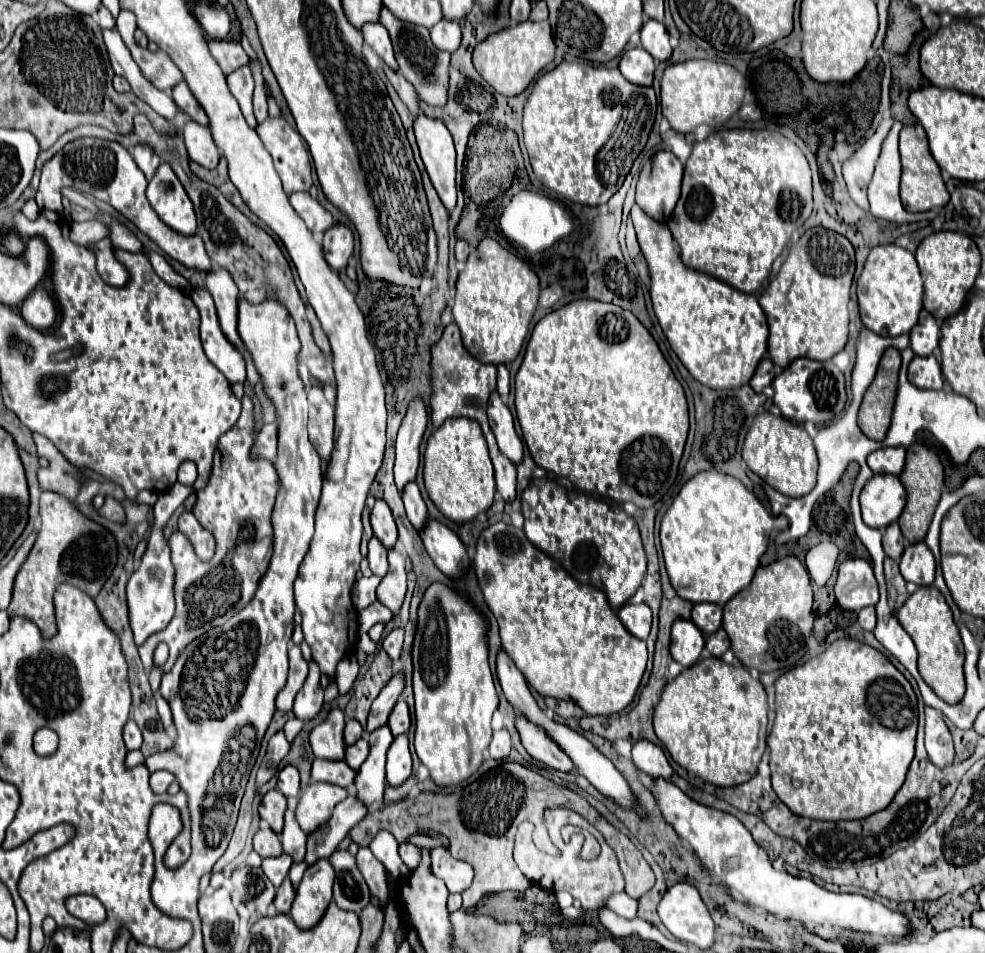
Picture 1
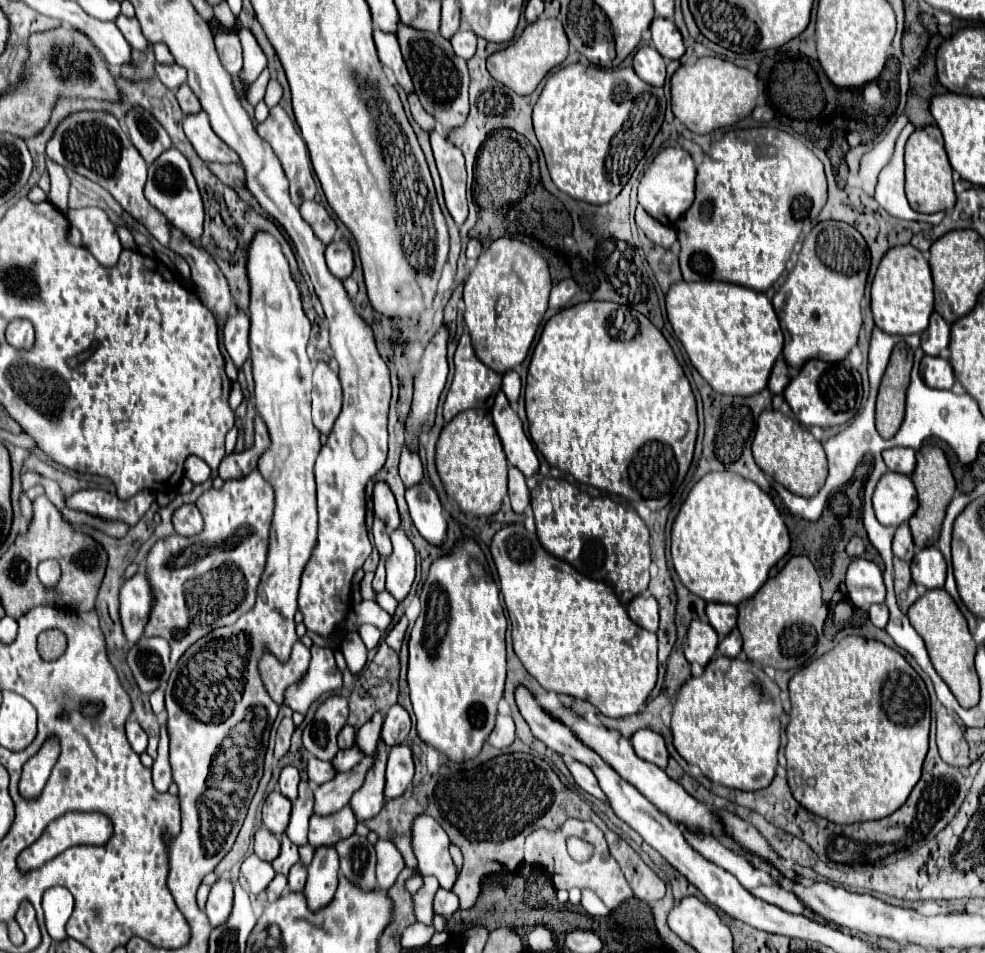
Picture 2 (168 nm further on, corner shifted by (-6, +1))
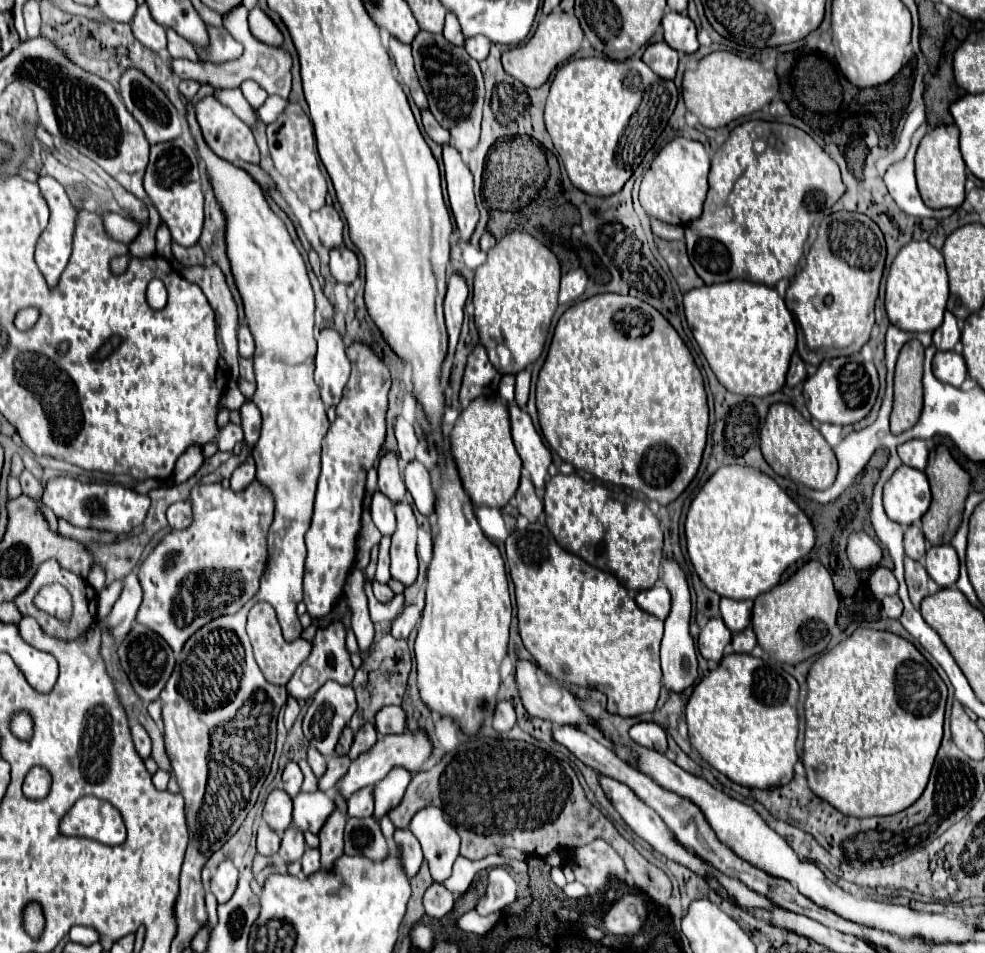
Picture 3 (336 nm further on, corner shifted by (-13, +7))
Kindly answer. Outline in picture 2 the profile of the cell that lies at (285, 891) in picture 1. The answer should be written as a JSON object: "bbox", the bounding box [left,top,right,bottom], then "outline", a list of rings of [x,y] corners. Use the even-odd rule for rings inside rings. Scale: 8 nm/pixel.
{"bbox":[289,863,307,893],"outline":[[[295,863],[289,871],[289,891],[291,893],[301,893],[303,891],[303,885],[305,885],[305,879],[307,879],[307,867],[303,863]]]}

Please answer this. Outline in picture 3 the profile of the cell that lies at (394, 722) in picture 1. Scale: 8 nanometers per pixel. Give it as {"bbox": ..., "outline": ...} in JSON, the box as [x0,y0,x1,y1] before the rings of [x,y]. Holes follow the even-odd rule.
{"bbox":[374,707,406,735],"outline":[[[384,707],[376,713],[374,725],[380,735],[402,733],[406,729],[406,713],[402,711],[402,707]]]}

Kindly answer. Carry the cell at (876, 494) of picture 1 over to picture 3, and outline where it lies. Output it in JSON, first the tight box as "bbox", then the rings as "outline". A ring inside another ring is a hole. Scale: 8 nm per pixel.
{"bbox":[884,465,930,527],"outline":[[[902,465],[884,485],[886,515],[908,527],[918,523],[930,507],[930,485],[924,471]]]}

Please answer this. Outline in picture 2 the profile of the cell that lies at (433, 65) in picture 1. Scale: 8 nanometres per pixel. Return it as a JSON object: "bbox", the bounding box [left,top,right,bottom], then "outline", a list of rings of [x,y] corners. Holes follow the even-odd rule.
{"bbox":[397,23,469,131],"outline":[[[399,23],[397,39],[401,45],[405,65],[415,85],[415,93],[419,95],[419,101],[425,107],[425,111],[437,117],[445,131],[449,127],[459,127],[461,123],[465,123],[465,115],[469,113],[469,97],[467,97],[469,73],[467,73],[465,59],[459,57],[459,63],[453,63],[455,55],[453,55],[451,43],[441,33],[419,31]]]}

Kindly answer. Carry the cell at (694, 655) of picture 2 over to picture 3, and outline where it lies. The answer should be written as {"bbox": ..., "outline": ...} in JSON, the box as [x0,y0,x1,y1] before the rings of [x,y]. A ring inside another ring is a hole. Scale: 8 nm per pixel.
{"bbox":[698,617,732,661],"outline":[[[722,617],[710,619],[698,637],[698,649],[702,653],[702,657],[712,659],[712,661],[720,661],[724,655],[724,647],[730,643],[732,633],[726,629]]]}

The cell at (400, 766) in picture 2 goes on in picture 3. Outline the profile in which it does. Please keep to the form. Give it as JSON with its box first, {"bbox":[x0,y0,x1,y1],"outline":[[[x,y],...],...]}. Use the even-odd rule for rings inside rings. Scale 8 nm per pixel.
{"bbox":[372,769,412,821],"outline":[[[392,769],[392,773],[388,773],[388,777],[380,781],[380,785],[374,785],[374,813],[372,815],[376,821],[380,821],[390,809],[394,809],[402,801],[402,795],[410,779],[412,779],[412,773],[408,773],[406,769]]]}

